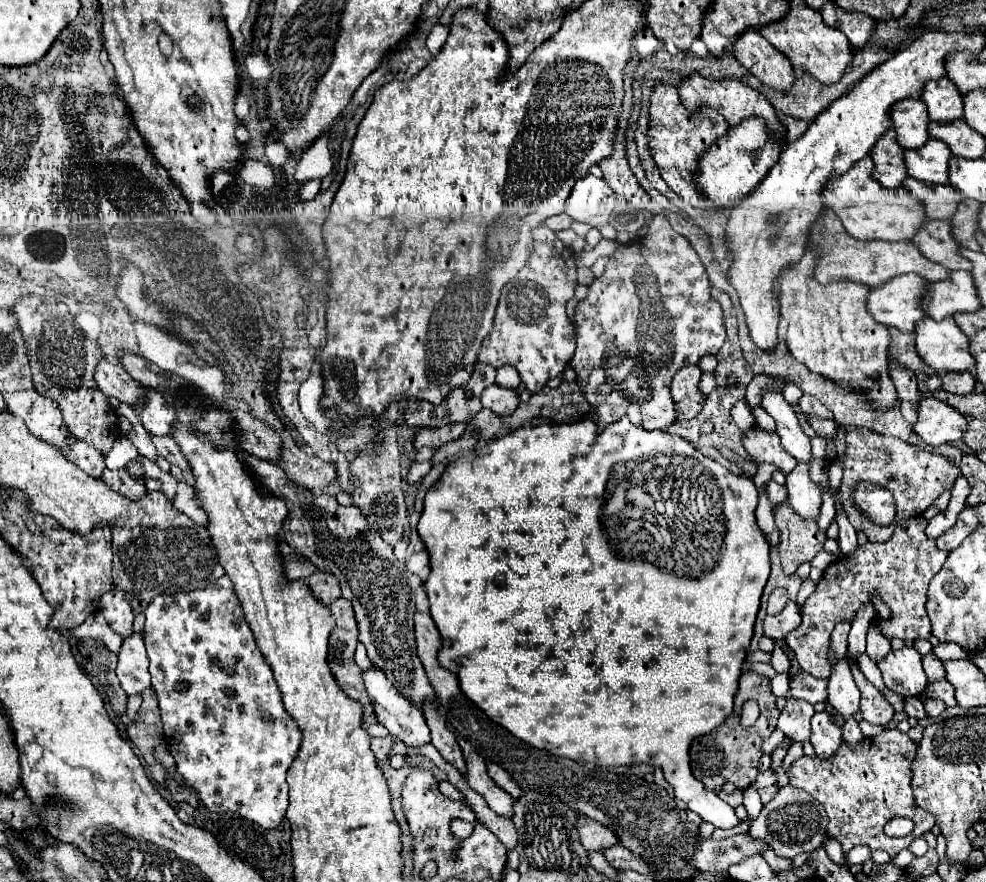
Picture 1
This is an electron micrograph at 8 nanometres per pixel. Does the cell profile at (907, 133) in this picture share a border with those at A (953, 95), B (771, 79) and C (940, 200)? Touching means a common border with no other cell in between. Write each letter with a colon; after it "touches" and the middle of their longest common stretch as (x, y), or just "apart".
A: touches (925, 108)
B: apart
C: apart

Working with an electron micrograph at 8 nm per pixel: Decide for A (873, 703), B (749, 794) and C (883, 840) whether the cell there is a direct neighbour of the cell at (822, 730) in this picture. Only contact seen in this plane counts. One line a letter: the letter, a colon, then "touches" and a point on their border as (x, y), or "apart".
A: apart
B: apart
C: touches (829, 755)

